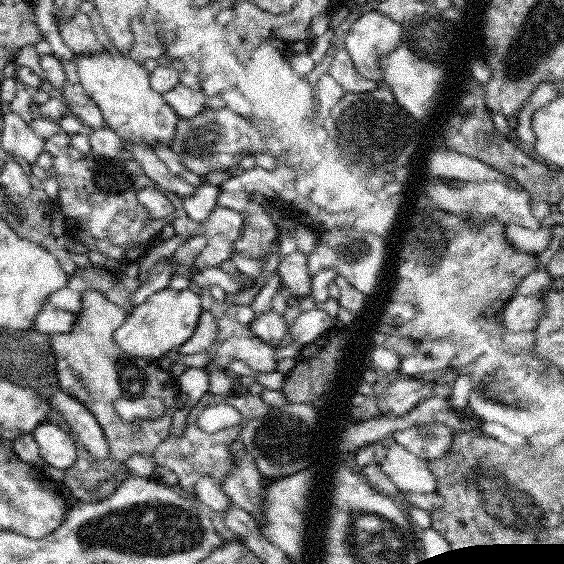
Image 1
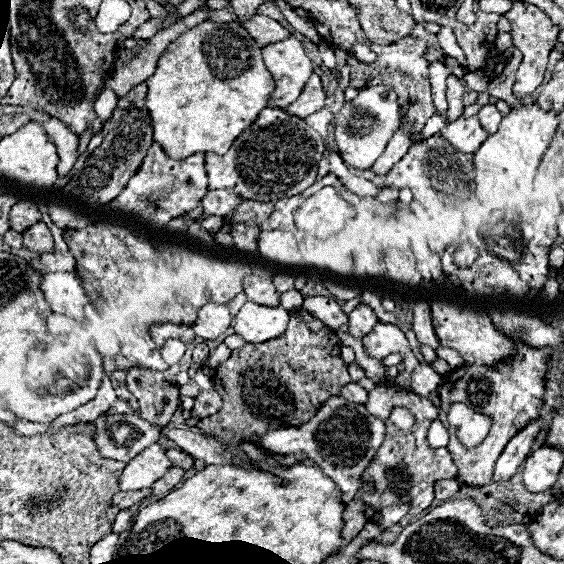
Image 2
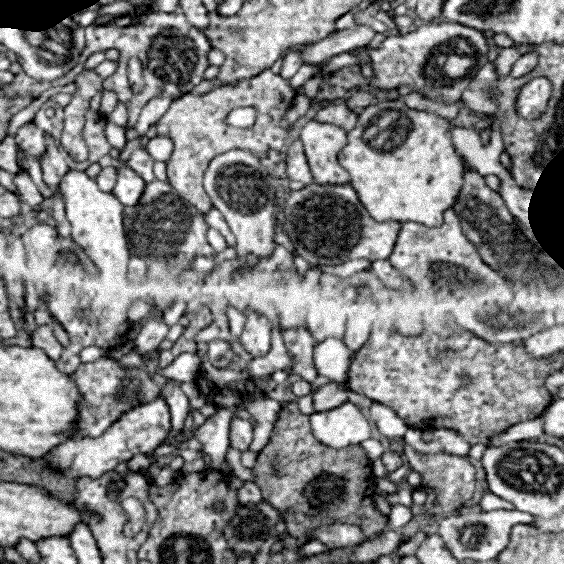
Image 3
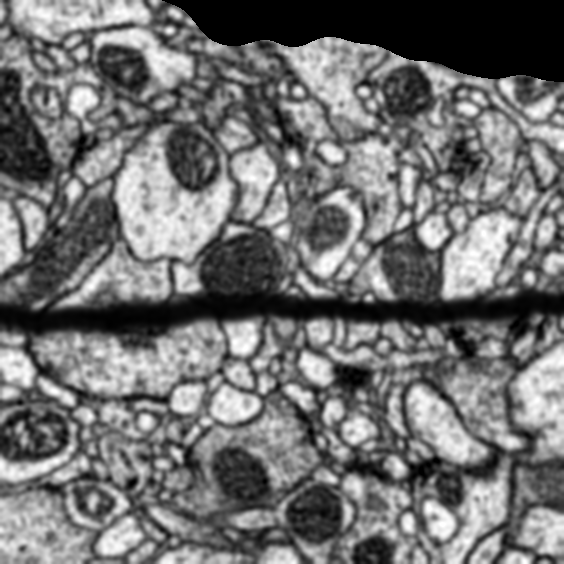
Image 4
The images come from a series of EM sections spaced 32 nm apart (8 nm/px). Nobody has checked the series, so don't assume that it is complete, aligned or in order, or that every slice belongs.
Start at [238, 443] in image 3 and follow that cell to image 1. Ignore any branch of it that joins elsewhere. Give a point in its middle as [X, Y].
[271, 328]

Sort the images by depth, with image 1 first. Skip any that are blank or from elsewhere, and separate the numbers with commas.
1, 2, 4, 3

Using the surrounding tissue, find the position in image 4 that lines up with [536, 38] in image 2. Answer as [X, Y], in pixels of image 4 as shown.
[504, 143]

